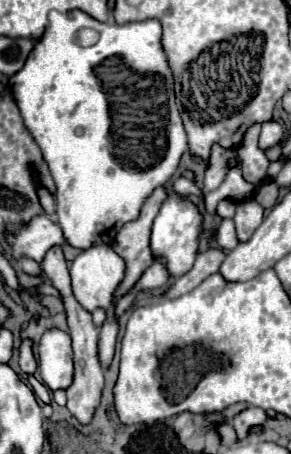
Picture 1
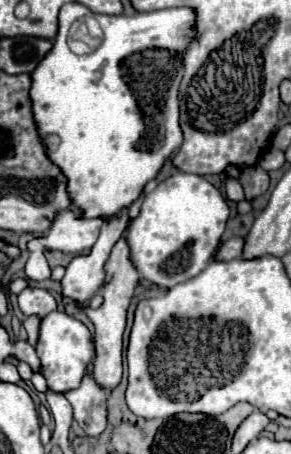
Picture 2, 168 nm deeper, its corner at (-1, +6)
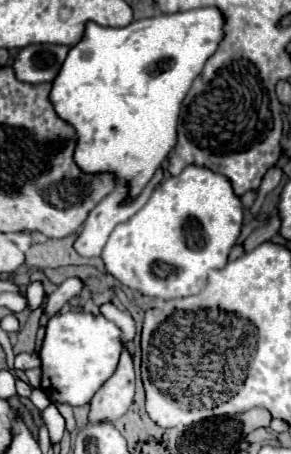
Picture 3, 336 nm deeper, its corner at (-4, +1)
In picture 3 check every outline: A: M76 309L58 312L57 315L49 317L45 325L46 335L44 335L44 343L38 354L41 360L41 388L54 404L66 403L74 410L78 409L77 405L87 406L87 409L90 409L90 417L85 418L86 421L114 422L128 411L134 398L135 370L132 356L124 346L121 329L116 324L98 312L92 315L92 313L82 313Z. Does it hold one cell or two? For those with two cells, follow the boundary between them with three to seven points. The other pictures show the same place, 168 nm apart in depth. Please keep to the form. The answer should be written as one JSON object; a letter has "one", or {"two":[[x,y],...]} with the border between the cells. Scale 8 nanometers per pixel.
{"A":{"two":[[123,344],[115,369],[95,391],[87,405]]}}

